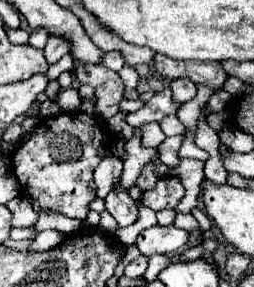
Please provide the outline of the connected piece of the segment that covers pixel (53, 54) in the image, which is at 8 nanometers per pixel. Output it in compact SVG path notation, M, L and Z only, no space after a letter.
M49 37L49 39L47 39L45 59L47 59L49 63L59 61L65 53L69 53L69 41L65 41L65 37Z

